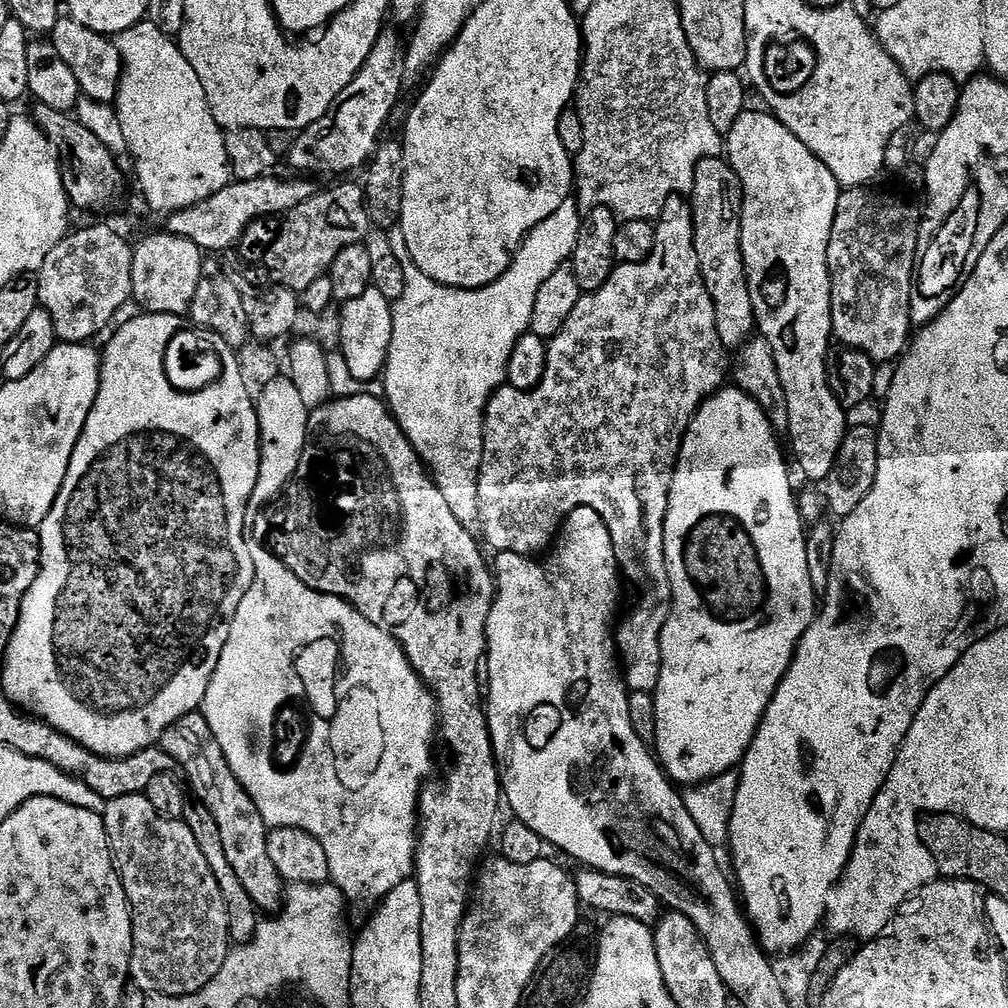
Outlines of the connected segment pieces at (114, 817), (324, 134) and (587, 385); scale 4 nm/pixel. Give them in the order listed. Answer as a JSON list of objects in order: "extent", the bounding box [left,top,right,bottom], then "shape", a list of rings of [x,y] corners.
[{"extent":[102,794,230,996],"shape":[[[143,794],[107,801],[102,815],[116,871],[132,907],[131,983],[147,994],[193,996],[220,973],[230,951],[226,898],[222,898],[218,886],[217,869],[212,868],[206,854],[202,854],[193,825],[184,824],[183,819],[159,816]]]},{"extent":[288,30,406,178],"shape":[[[385,30],[380,33],[380,37],[378,38],[378,42],[374,42],[374,50],[370,50],[370,58],[366,58],[366,62],[362,66],[362,70],[358,70],[358,74],[355,76],[354,79],[350,82],[350,86],[346,86],[346,90],[341,94],[339,100],[336,101],[335,104],[332,105],[332,108],[326,115],[324,115],[321,120],[317,124],[311,124],[309,128],[303,129],[295,137],[296,140],[292,144],[292,149],[288,152],[288,164],[290,167],[293,168],[293,173],[296,174],[303,174],[305,177],[308,178],[317,178],[316,176],[340,176],[336,178],[344,178],[347,176],[344,176],[347,174],[347,172],[356,172],[365,167],[371,161],[372,155],[376,153],[378,145],[381,143],[382,137],[385,135],[384,127],[388,124],[388,119],[392,116],[392,111],[396,108],[396,103],[400,100],[400,91],[404,90],[406,88],[406,85],[404,83],[404,59],[406,57],[406,44],[399,40],[398,37],[395,36],[394,33],[391,32],[391,30]]]},{"extent":[478,194,730,693],"shape":[[[677,194],[672,196],[666,202],[666,206],[662,210],[660,219],[655,221],[656,225],[656,245],[652,251],[652,256],[646,258],[646,262],[641,264],[617,264],[616,269],[610,274],[610,278],[606,282],[606,286],[599,288],[597,292],[591,294],[581,295],[578,306],[574,306],[574,310],[570,310],[570,318],[566,318],[566,326],[562,326],[562,330],[557,336],[552,337],[548,341],[548,353],[546,354],[546,374],[542,374],[542,382],[537,388],[532,389],[530,392],[523,392],[517,388],[502,387],[498,388],[494,395],[490,398],[488,403],[488,410],[484,414],[484,457],[482,458],[482,466],[480,467],[480,477],[478,478],[478,502],[480,503],[480,523],[479,527],[484,528],[484,538],[489,546],[493,548],[493,553],[499,554],[501,552],[513,552],[519,556],[535,557],[536,552],[543,553],[545,549],[553,543],[554,537],[559,533],[560,525],[567,520],[568,516],[575,510],[575,508],[589,508],[594,510],[602,518],[602,522],[606,522],[606,526],[610,530],[610,538],[614,542],[614,554],[616,555],[616,563],[620,565],[621,573],[633,584],[634,587],[640,591],[640,596],[644,601],[641,604],[636,604],[632,608],[632,613],[625,618],[624,621],[619,621],[618,627],[615,629],[614,635],[616,637],[616,650],[618,653],[618,663],[622,669],[624,683],[628,685],[628,691],[631,692],[649,692],[655,693],[658,686],[658,678],[662,674],[662,642],[660,635],[668,621],[668,615],[672,609],[672,583],[668,577],[668,563],[666,562],[666,554],[664,553],[664,519],[668,513],[668,495],[670,494],[670,486],[672,485],[672,473],[676,471],[676,460],[680,456],[680,447],[684,445],[684,435],[688,432],[688,427],[695,416],[700,405],[708,399],[709,396],[719,392],[721,388],[725,387],[726,381],[730,376],[730,352],[722,346],[722,338],[718,338],[718,326],[716,325],[716,315],[714,314],[714,302],[710,298],[710,294],[704,285],[704,279],[700,273],[698,266],[698,254],[694,250],[694,218],[692,217],[691,203],[683,195]]]}]

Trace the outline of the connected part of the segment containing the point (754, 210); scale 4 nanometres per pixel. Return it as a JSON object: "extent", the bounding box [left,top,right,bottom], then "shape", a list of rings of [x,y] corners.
{"extent":[726,110,850,482],"shape":[[[745,110],[738,118],[738,122],[734,122],[734,126],[726,134],[726,159],[738,174],[740,189],[744,195],[744,201],[740,207],[740,229],[742,230],[740,249],[748,279],[750,302],[754,306],[756,315],[756,327],[759,335],[763,336],[766,342],[770,342],[770,350],[774,350],[774,362],[778,362],[778,378],[782,378],[782,390],[786,390],[786,406],[788,407],[786,435],[792,439],[792,452],[796,455],[796,464],[800,467],[801,474],[808,479],[808,482],[822,482],[830,474],[830,470],[834,470],[838,450],[850,427],[850,421],[844,417],[847,416],[846,410],[838,402],[838,398],[834,398],[834,394],[830,390],[830,382],[826,378],[826,361],[828,361],[830,345],[834,340],[832,335],[832,279],[828,273],[828,247],[830,246],[830,230],[834,226],[842,189],[840,183],[834,178],[834,174],[830,174],[830,170],[826,170],[823,162],[777,116],[773,116],[767,110],[761,110],[761,112]]]}

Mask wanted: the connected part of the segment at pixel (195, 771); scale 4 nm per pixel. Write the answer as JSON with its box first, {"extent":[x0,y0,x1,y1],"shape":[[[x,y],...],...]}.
{"extent":[159,711,286,913],"shape":[[[203,711],[191,712],[178,722],[174,722],[174,726],[166,730],[159,747],[163,748],[166,754],[170,754],[170,758],[174,758],[179,771],[184,771],[183,779],[191,795],[193,792],[208,807],[207,815],[211,823],[218,830],[218,834],[222,834],[225,864],[230,865],[236,877],[241,880],[242,886],[246,886],[246,894],[250,894],[250,898],[261,913],[275,913],[284,903],[286,882],[278,874],[274,862],[270,862],[268,853],[270,829],[264,823],[258,806],[250,798],[242,782],[238,782],[238,778],[230,770],[230,764],[222,754],[222,746],[218,746]]]}

